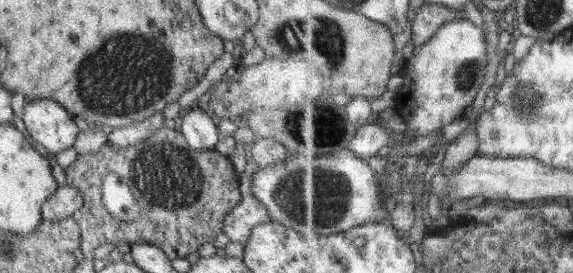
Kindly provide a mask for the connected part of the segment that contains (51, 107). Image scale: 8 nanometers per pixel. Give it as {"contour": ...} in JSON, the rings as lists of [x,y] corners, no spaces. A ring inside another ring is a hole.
{"contour":[[[30,98],[25,102],[22,119],[26,136],[48,150],[51,158],[75,146],[80,129],[58,101]]]}

